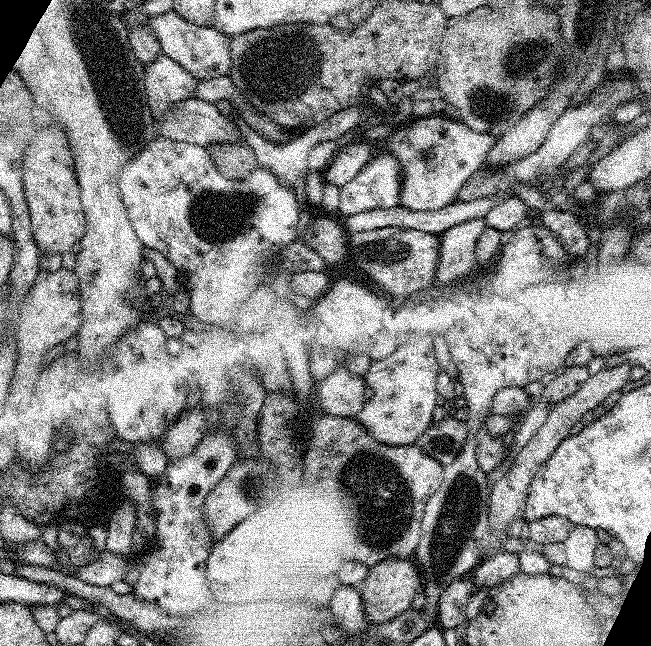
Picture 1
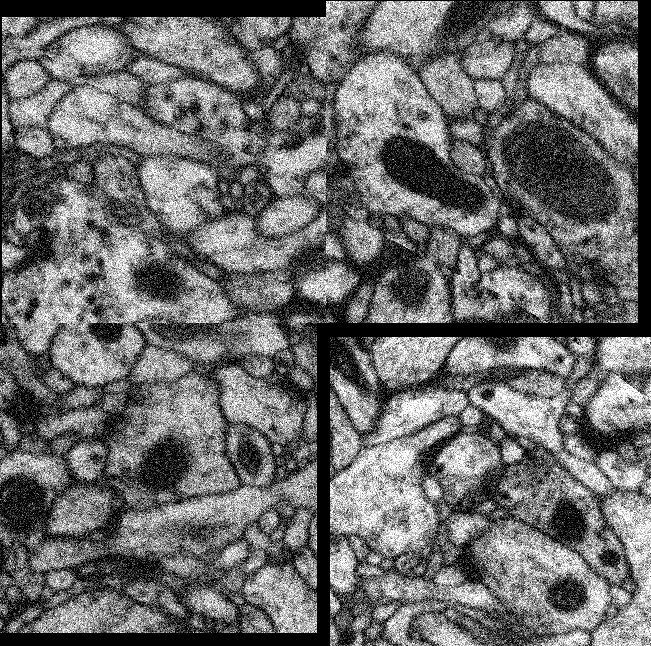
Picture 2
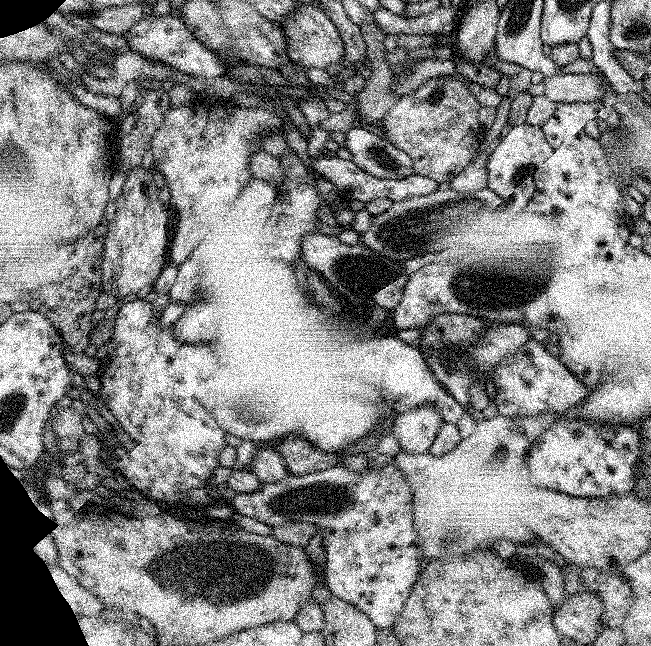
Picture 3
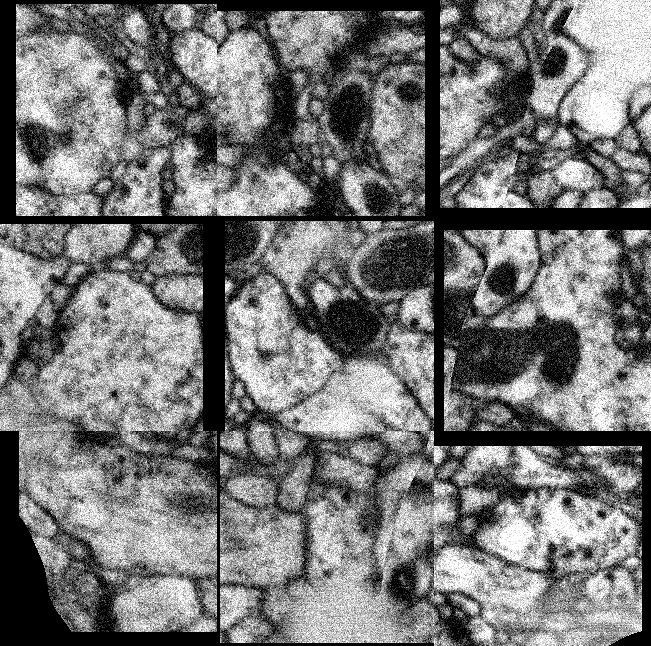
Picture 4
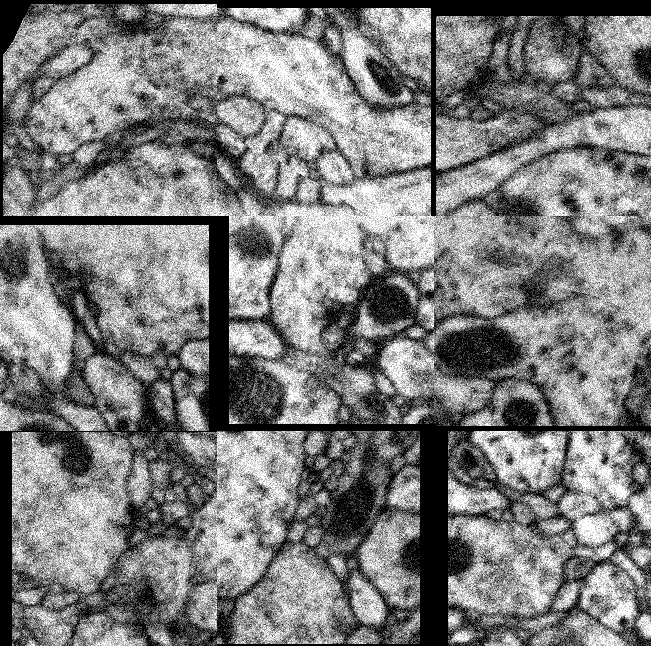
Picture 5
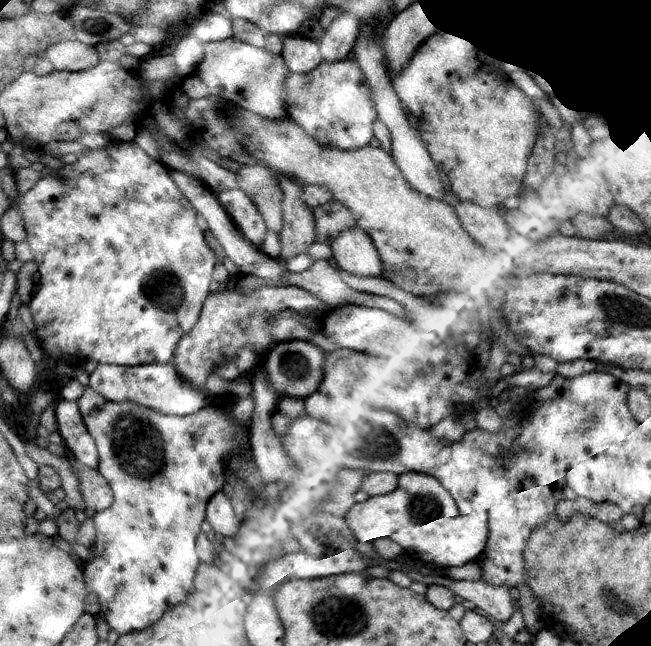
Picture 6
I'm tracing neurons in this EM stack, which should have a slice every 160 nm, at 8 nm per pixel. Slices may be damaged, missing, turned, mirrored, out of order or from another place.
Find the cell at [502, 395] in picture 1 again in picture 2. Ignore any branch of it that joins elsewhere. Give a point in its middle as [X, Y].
[334, 562]

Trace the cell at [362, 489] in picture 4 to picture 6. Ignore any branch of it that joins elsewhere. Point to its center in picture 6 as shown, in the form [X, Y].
[330, 220]

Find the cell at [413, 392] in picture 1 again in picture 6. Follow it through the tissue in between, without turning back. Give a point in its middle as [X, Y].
[159, 477]

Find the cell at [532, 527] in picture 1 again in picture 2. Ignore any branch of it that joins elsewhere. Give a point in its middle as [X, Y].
[252, 624]

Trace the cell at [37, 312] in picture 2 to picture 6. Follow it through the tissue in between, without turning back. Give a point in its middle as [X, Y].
[581, 446]

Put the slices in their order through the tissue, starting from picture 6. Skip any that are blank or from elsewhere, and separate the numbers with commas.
6, 5, 4, 3, 2, 1

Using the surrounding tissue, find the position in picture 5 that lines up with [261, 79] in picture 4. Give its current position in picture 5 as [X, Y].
[246, 554]

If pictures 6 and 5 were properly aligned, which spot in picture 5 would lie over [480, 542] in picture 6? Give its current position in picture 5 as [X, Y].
[571, 447]

